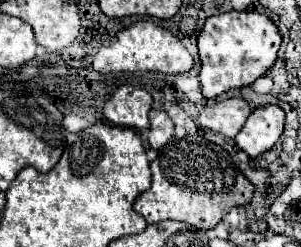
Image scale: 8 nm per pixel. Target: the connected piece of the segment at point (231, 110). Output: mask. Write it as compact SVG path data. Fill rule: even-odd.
M229 98L215 104L209 104L199 114L199 126L209 128L227 138L235 138L235 134L243 128L251 108L243 98Z

